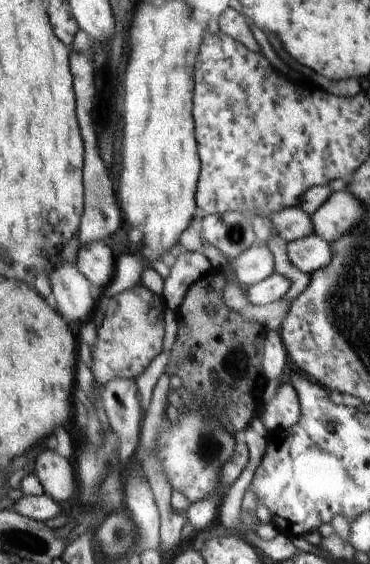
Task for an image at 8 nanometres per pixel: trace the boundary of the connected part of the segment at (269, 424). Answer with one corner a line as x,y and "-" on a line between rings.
284,382
276,389
274,397
269,400
263,410
261,422
266,429
287,429
300,418
300,401
293,386

